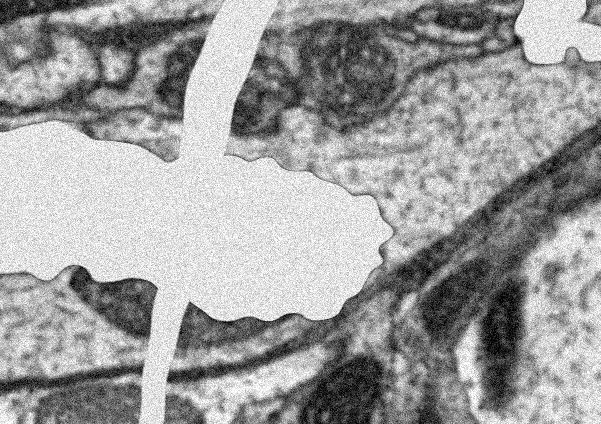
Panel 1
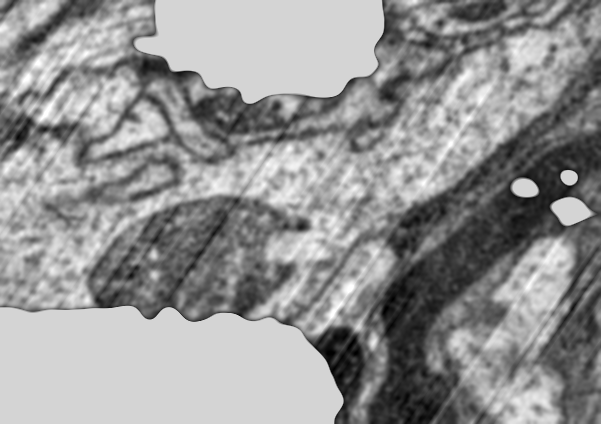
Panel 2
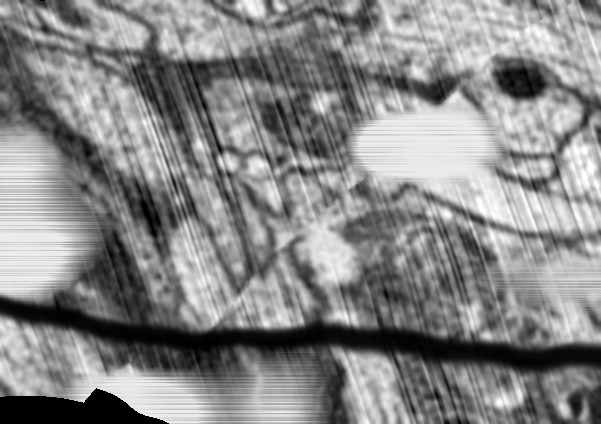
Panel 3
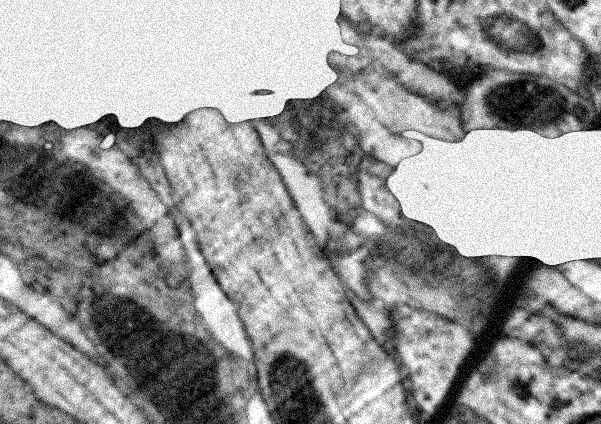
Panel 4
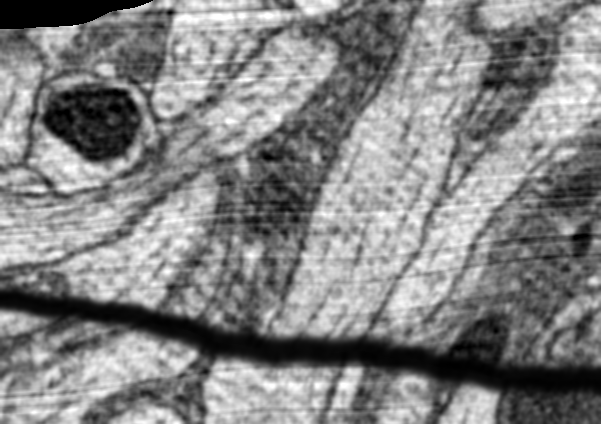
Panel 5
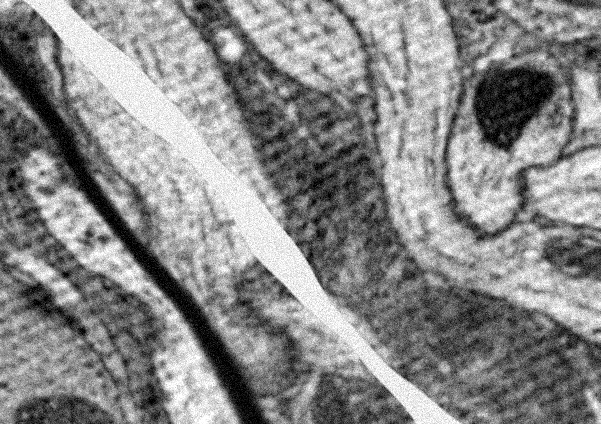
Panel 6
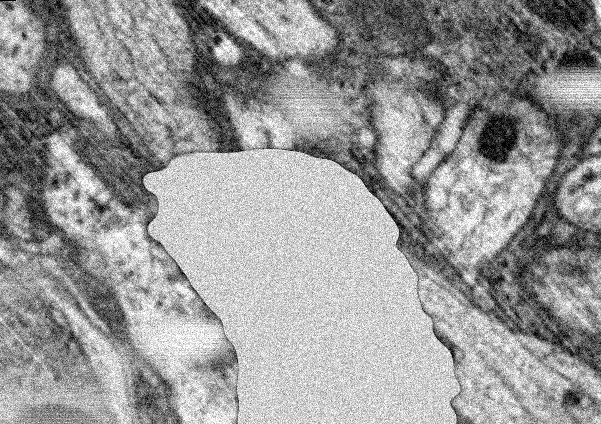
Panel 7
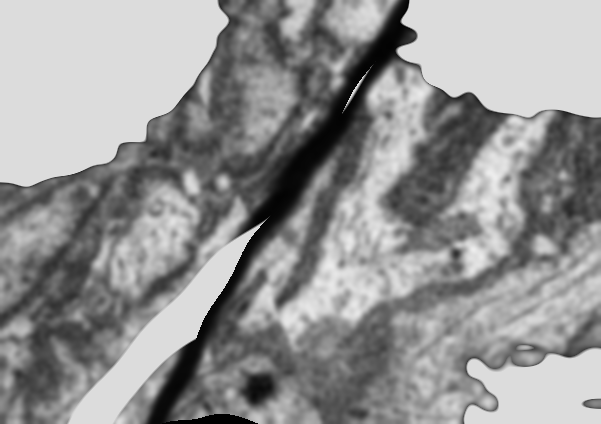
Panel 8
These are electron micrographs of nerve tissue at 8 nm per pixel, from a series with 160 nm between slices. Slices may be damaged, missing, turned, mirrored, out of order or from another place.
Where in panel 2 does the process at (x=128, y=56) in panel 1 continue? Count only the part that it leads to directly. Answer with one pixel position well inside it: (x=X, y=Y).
(x=164, y=92)

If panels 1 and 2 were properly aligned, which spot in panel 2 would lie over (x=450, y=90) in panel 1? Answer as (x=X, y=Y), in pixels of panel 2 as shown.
(x=420, y=81)

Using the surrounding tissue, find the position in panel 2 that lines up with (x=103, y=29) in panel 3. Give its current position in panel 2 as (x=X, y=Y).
(x=485, y=12)

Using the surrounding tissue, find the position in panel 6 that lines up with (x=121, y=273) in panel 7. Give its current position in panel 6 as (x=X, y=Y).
(x=129, y=272)

